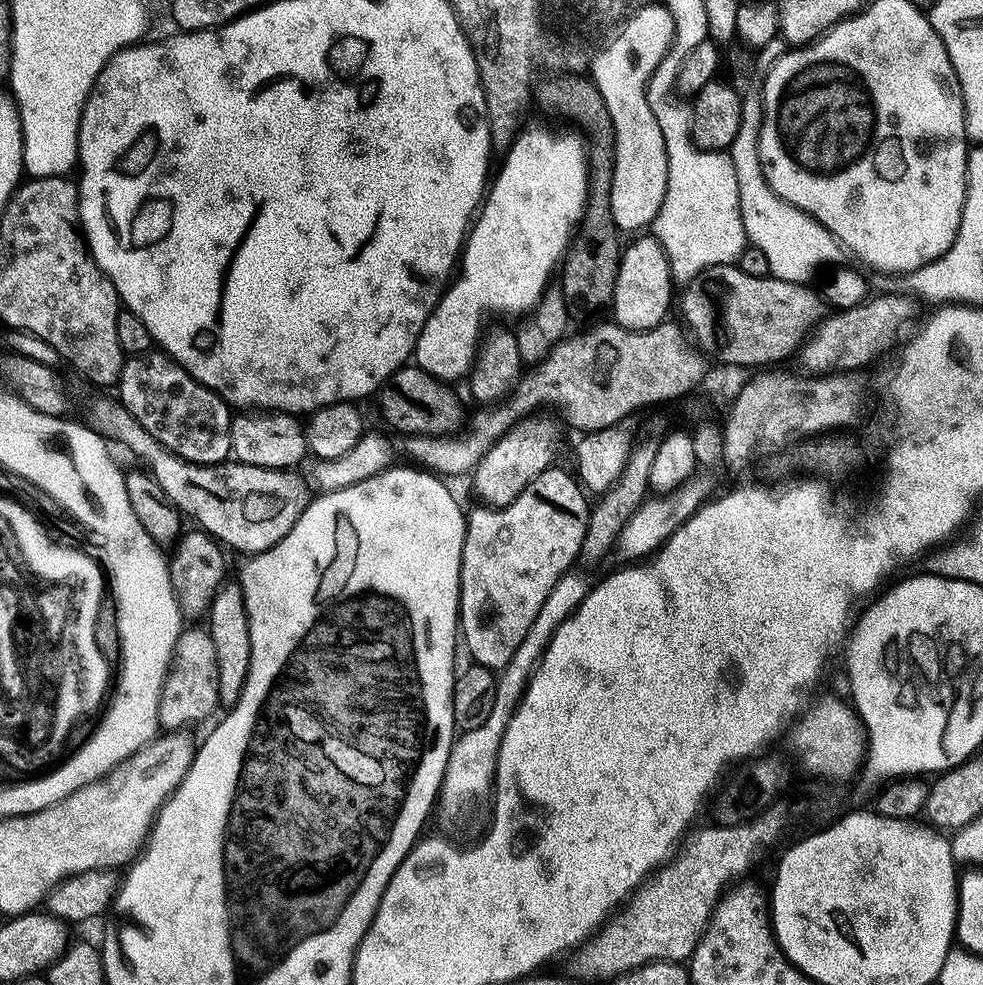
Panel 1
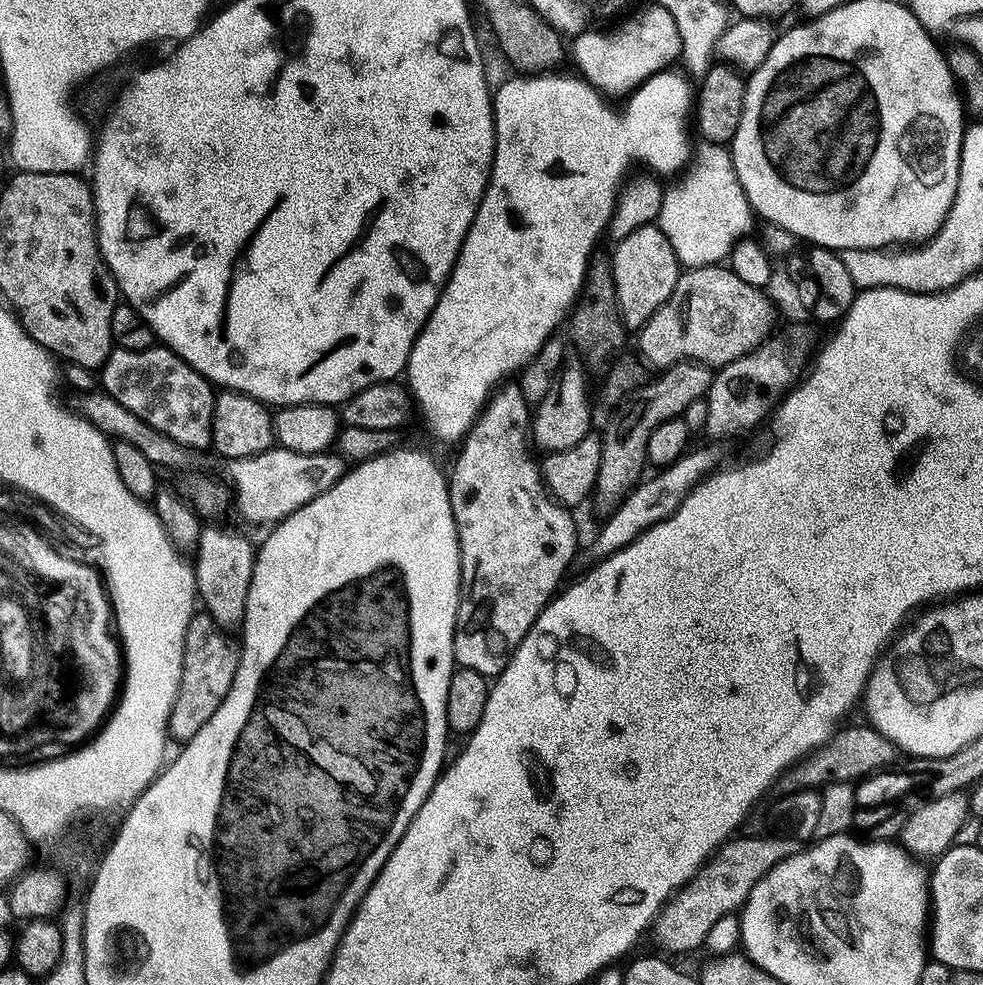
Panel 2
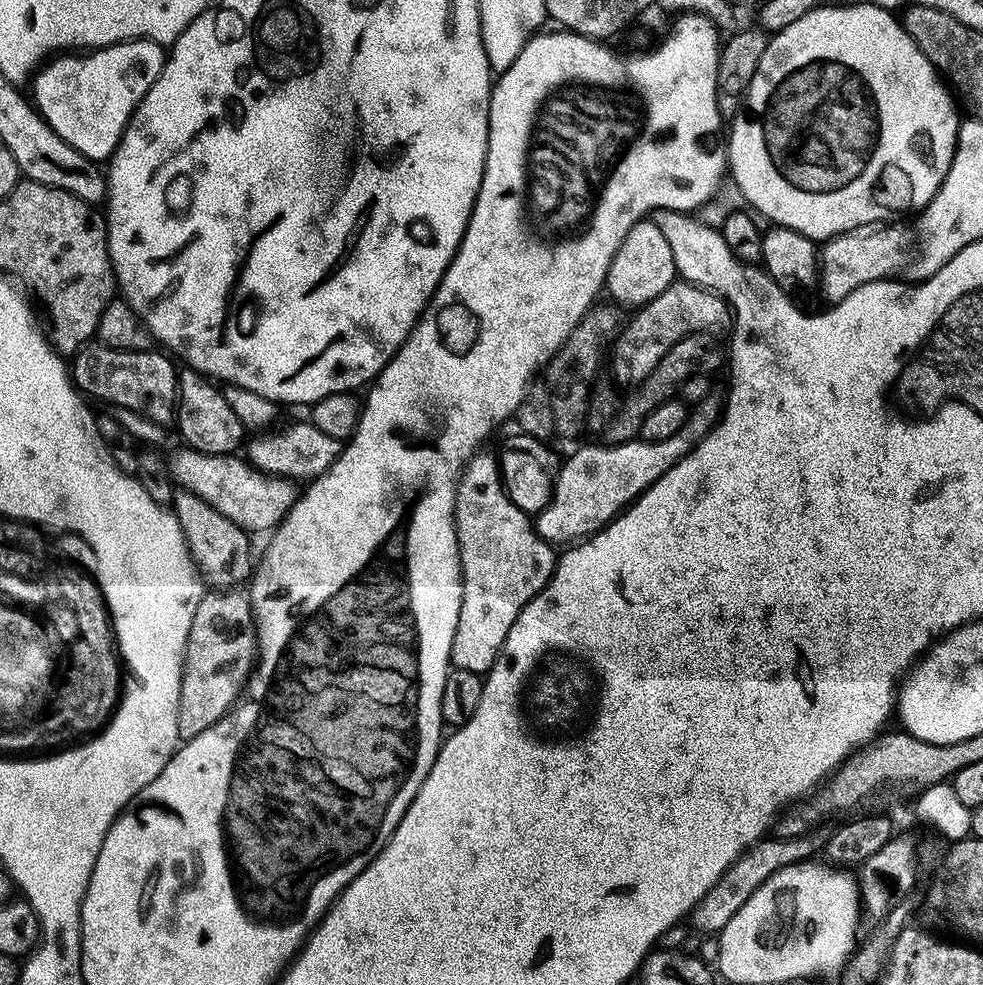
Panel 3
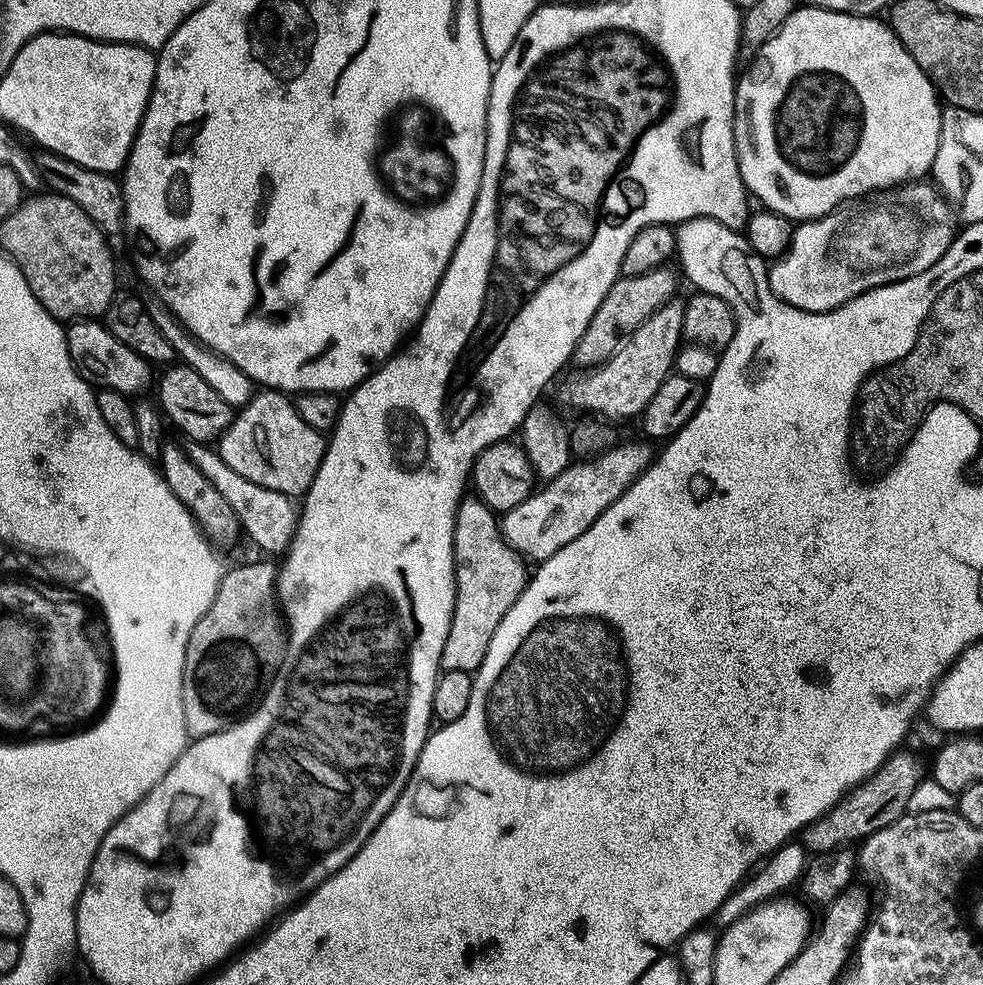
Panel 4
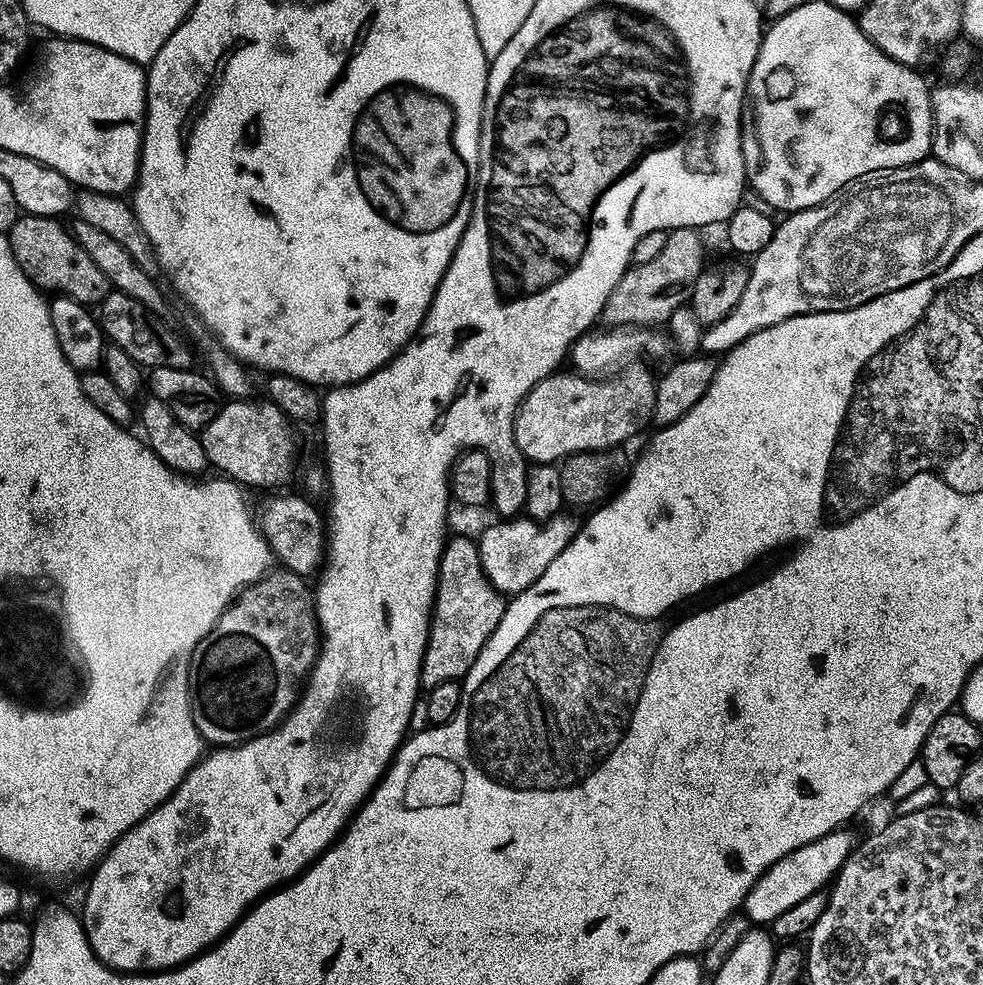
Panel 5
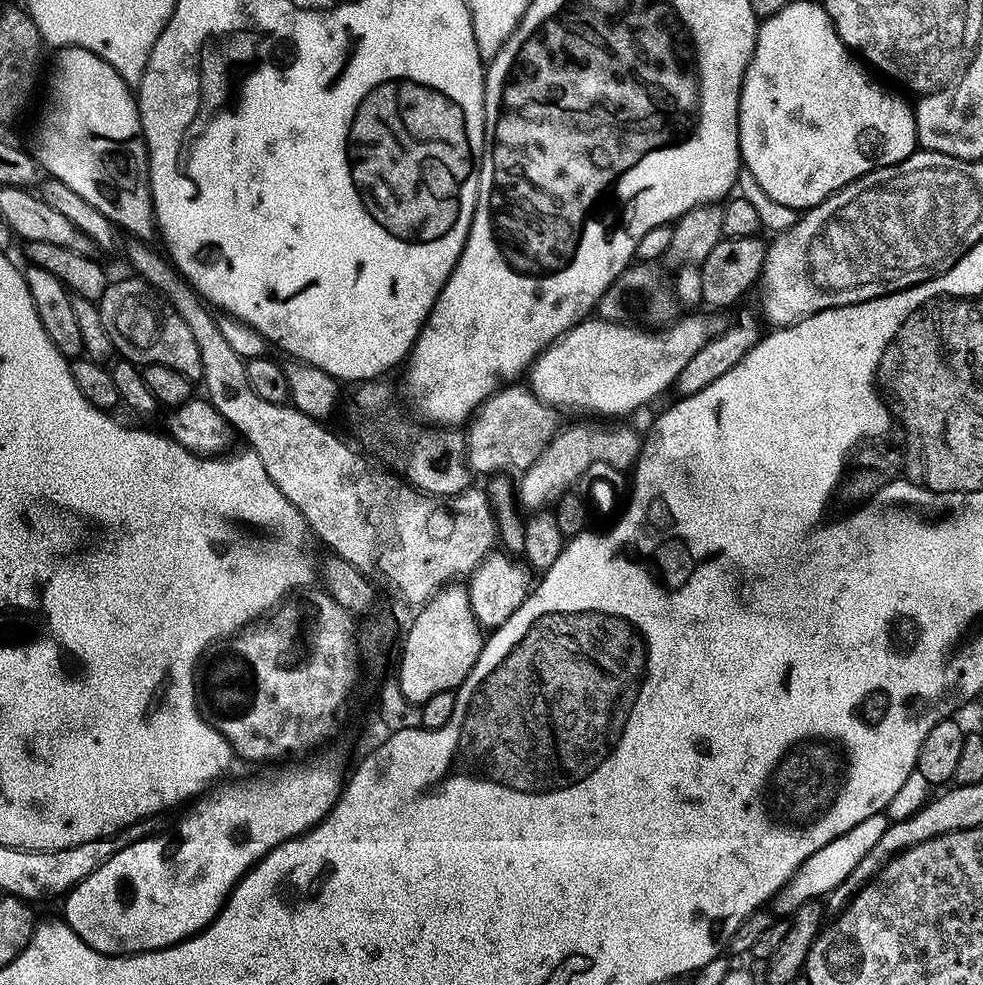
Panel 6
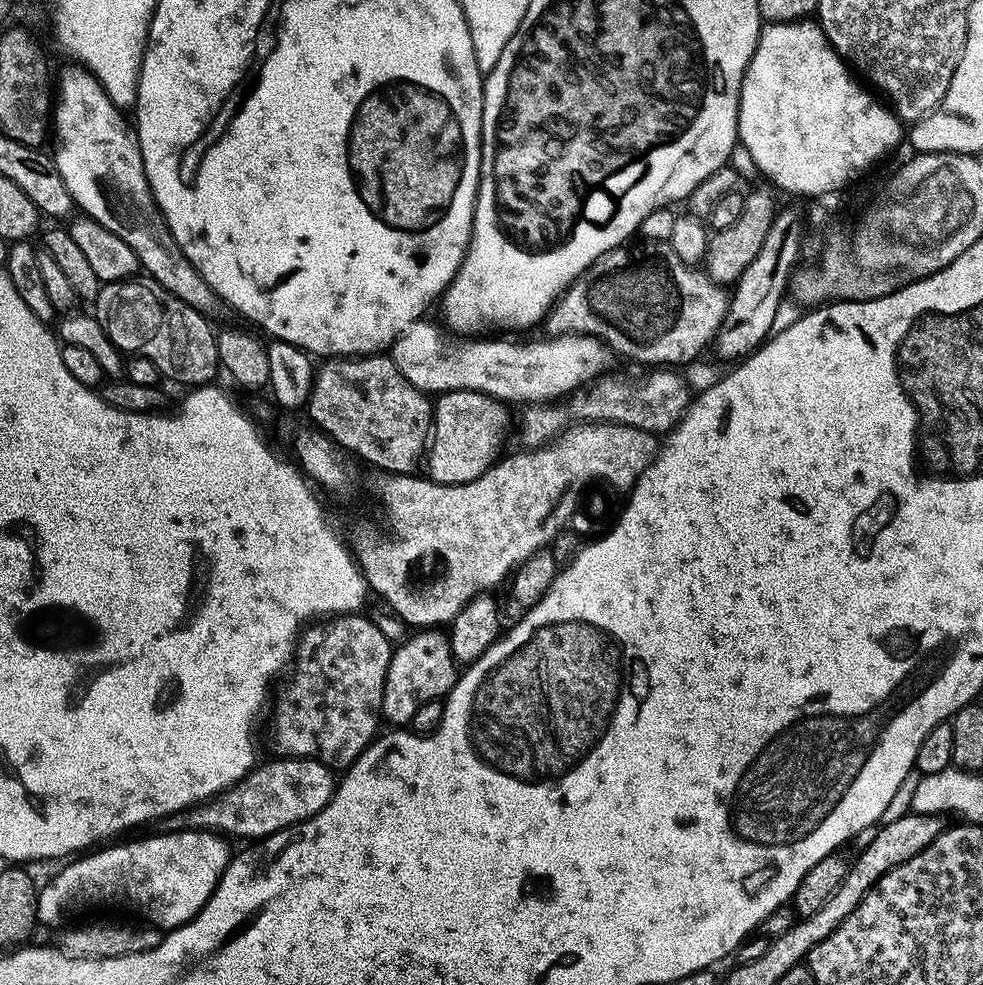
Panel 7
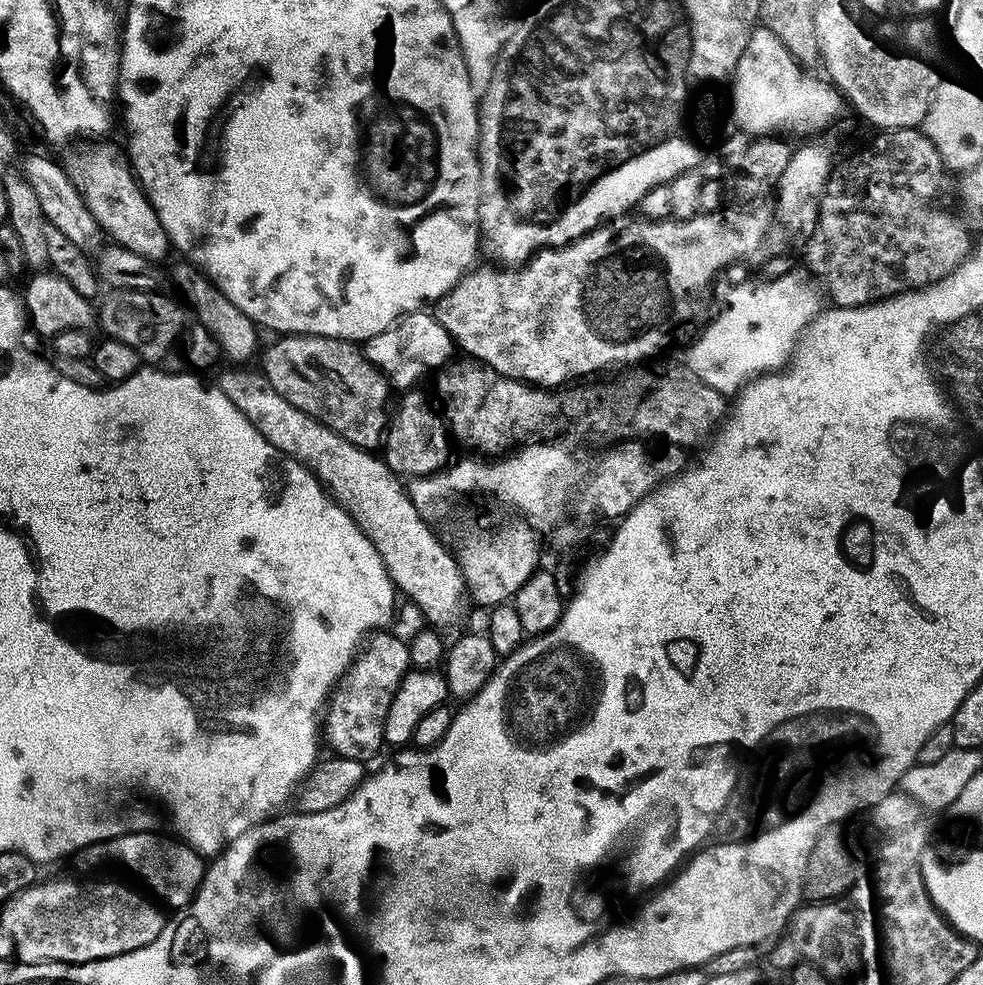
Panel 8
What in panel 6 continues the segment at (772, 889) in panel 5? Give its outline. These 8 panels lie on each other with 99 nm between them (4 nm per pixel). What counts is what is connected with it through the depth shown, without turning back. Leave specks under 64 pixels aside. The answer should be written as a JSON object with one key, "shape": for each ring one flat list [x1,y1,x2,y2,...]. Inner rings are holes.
{"shape":[[887,813,870,815,865,822,851,827,846,834,839,835,838,838,828,842,826,846,816,850,814,854,810,854,810,857,802,862,802,866,792,875,791,879,776,893,774,905,776,904,777,909,775,908,775,911,780,914,791,914,796,911,798,906,804,905,807,901,827,897,856,868,864,855,880,841,889,823]]}

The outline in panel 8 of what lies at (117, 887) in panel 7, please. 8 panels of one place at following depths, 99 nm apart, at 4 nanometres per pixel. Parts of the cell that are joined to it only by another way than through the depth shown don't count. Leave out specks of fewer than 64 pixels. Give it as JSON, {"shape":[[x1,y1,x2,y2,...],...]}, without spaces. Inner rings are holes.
{"shape":[[155,831,122,834,118,838,103,840,101,844,81,848,75,853,74,860,80,864,105,864,108,868,125,868,153,892,151,895,161,905,169,904,172,910,187,908,200,889,200,883,204,881,205,857,175,838,159,840,156,835]]}

